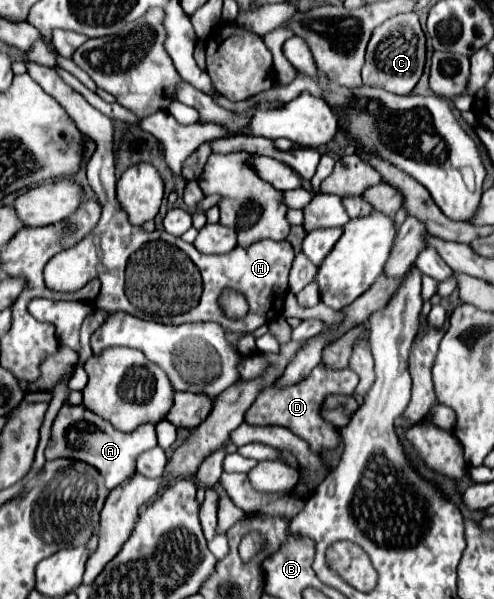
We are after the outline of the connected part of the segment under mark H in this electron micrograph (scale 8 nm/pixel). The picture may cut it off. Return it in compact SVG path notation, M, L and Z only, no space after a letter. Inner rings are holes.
M26 61L28 75L52 95L72 117L76 127L96 143L96 153L88 161L88 181L102 205L102 217L96 229L74 247L54 255L44 267L46 285L52 291L74 291L82 289L94 277L100 277L102 291L96 299L96 307L106 313L126 311L140 319L154 319L168 325L182 325L192 321L214 321L226 331L250 333L260 325L278 319L284 309L288 295L288 271L294 259L294 249L288 241L258 241L246 249L236 247L224 255L204 255L196 251L196 267L192 259L192 245L180 237L168 235L166 231L144 233L142 227L128 223L124 211L116 201L116 177L114 177L114 123L110 117L94 109L80 93L68 87L62 77L48 67ZM176 259L176 261L174 261ZM172 271L172 273L170 273ZM100 273L100 275L98 275ZM232 287L246 295L250 311L244 319L228 319L218 307L222 289Z

